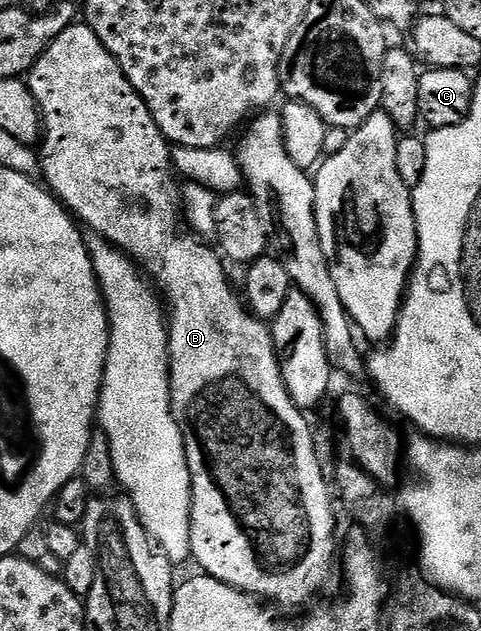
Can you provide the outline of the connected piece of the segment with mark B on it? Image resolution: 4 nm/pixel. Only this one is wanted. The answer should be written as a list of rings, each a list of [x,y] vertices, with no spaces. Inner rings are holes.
[[[76,24],[65,28],[65,32],[61,32],[61,36],[57,36],[57,40],[50,42],[47,51],[31,67],[25,81],[37,100],[39,113],[43,116],[41,178],[46,189],[50,190],[88,231],[91,229],[92,235],[111,243],[116,250],[122,250],[132,262],[142,267],[146,277],[153,283],[165,303],[171,411],[173,420],[183,437],[185,460],[189,464],[189,476],[191,477],[191,558],[193,562],[203,569],[200,571],[206,577],[216,578],[229,584],[233,589],[240,590],[243,594],[251,595],[256,600],[268,598],[269,601],[276,602],[283,610],[295,610],[298,606],[310,607],[316,601],[314,598],[326,588],[327,581],[331,578],[331,565],[334,562],[336,565],[337,562],[335,510],[331,507],[332,487],[329,485],[328,475],[327,478],[323,475],[323,466],[319,463],[318,452],[315,451],[315,438],[311,435],[310,424],[307,423],[308,415],[293,404],[293,400],[285,388],[285,380],[281,376],[279,358],[275,355],[275,342],[271,339],[268,323],[259,321],[245,305],[244,299],[240,295],[239,298],[235,295],[235,290],[231,287],[230,280],[227,279],[226,268],[228,269],[228,267],[225,265],[224,259],[214,249],[211,251],[203,243],[206,241],[202,237],[191,232],[182,234],[179,231],[181,194],[177,186],[175,190],[177,178],[171,165],[172,147],[157,128],[149,108],[141,100],[139,93],[133,89],[127,77],[121,72],[117,60],[105,48],[105,44],[101,44],[101,40],[97,40],[95,33],[86,24]]]

